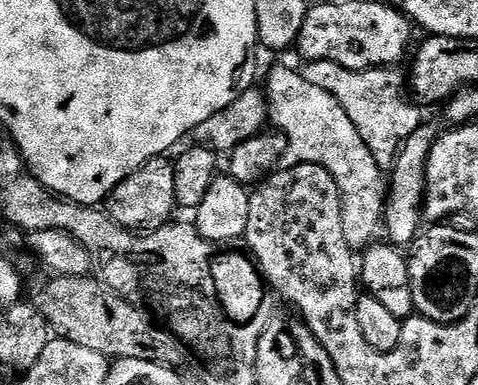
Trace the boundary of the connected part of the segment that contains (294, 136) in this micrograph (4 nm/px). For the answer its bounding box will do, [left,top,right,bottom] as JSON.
[267,67,387,249]

